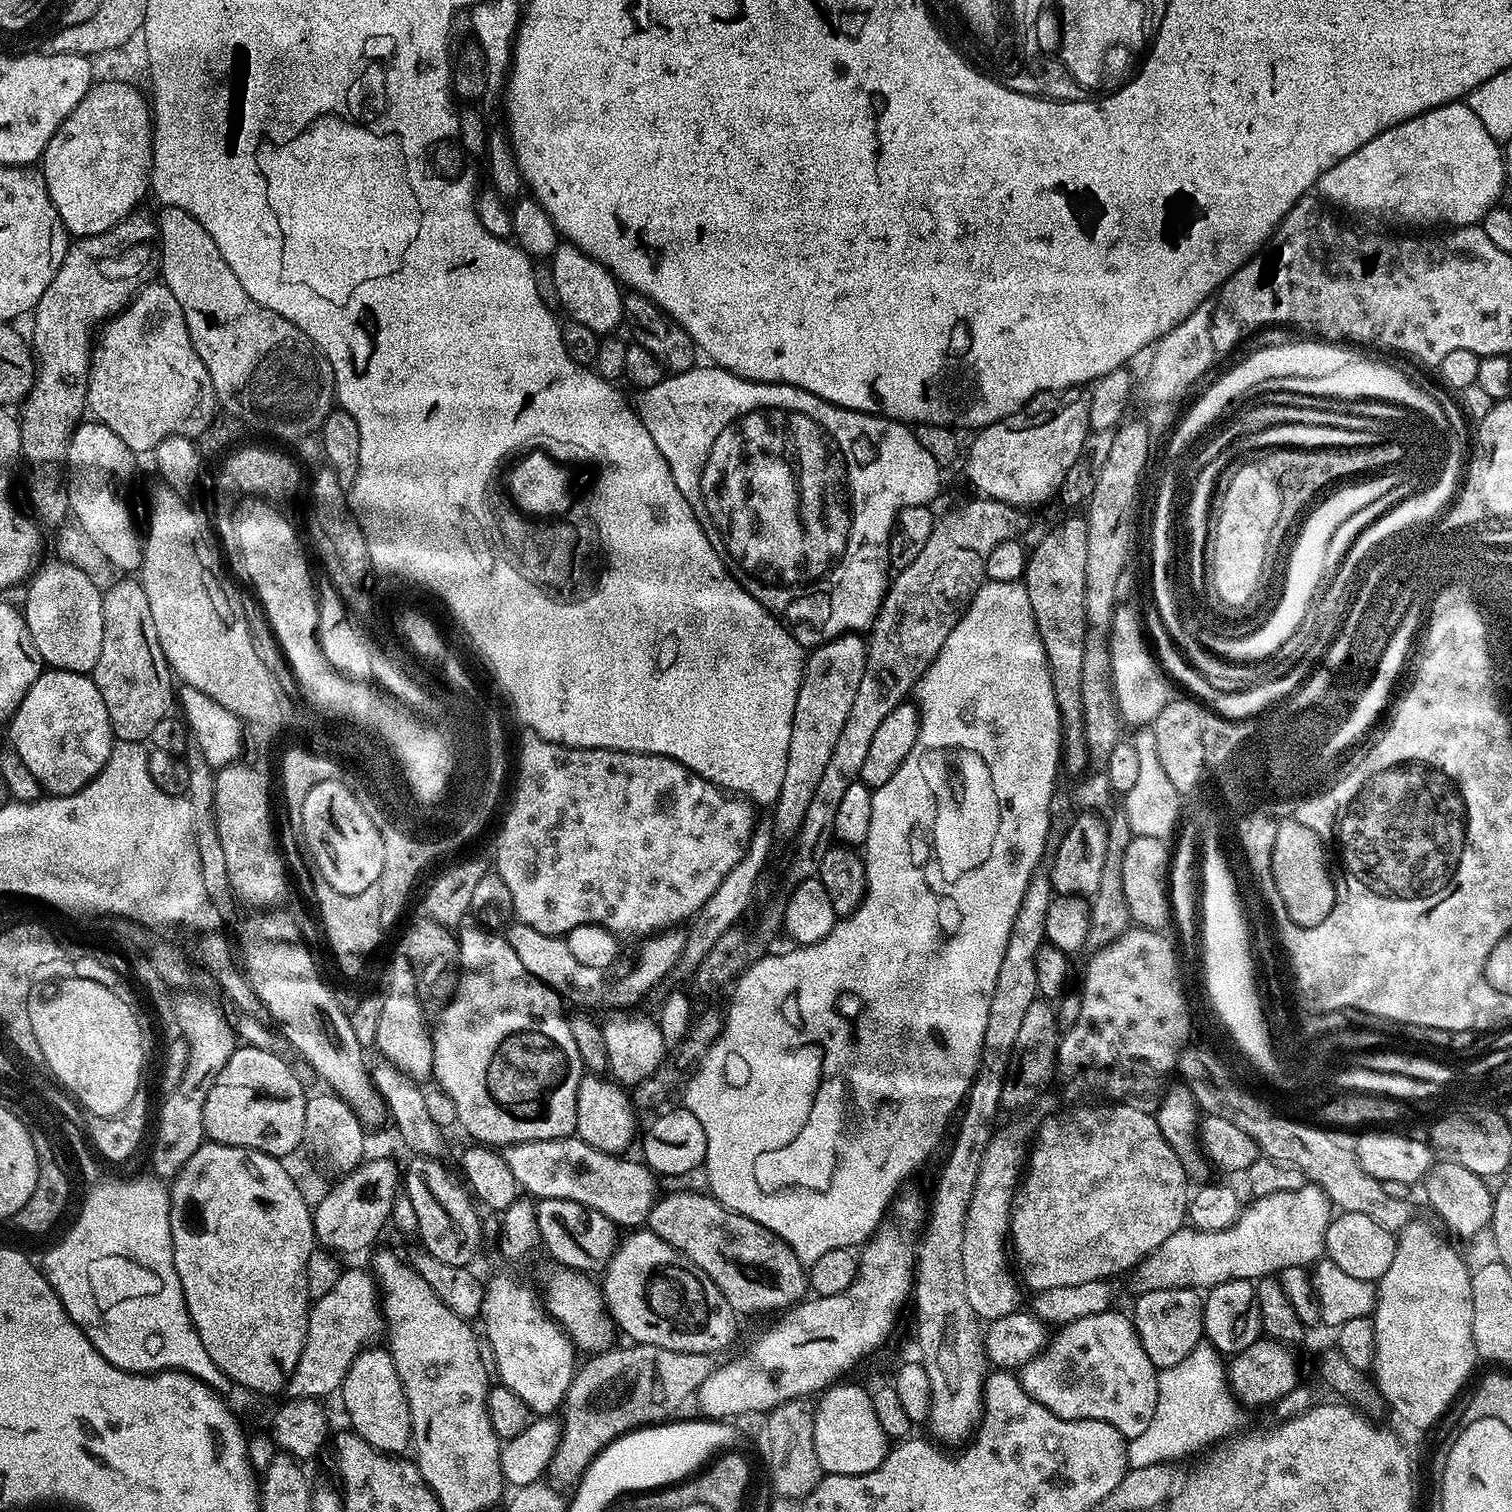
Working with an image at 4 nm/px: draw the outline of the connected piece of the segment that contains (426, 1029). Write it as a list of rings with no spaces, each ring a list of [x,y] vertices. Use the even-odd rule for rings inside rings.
[[[398,954],[388,968],[388,990],[383,993],[382,1014],[378,1017],[377,1038],[374,1045],[379,1055],[391,1061],[411,1080],[424,1082],[432,1076],[432,1038],[430,1024],[424,1021],[424,1008],[416,993],[418,977],[404,954]]]

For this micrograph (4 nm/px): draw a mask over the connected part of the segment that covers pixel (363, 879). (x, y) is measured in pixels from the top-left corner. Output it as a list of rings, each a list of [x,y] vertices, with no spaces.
[[[322,781],[310,790],[306,802],[302,802],[302,838],[308,844],[308,851],[314,854],[318,870],[322,870],[334,890],[362,894],[362,890],[379,884],[385,864],[382,834],[370,822],[370,814],[362,810],[356,795],[340,781]]]

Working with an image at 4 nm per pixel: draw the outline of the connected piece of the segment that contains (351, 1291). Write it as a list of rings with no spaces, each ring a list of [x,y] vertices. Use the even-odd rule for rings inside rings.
[[[360,1268],[341,1271],[334,1287],[309,1307],[306,1342],[302,1346],[298,1366],[288,1379],[287,1395],[302,1400],[320,1400],[331,1392],[332,1395],[339,1393],[354,1360],[385,1328],[382,1300],[373,1273],[368,1270],[363,1272]]]

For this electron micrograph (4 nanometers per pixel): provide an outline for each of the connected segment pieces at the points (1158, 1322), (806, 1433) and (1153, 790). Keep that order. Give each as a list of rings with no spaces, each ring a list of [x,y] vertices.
[[[1163,1288],[1162,1290],[1144,1290],[1137,1298],[1136,1305],[1130,1309],[1132,1325],[1136,1327],[1138,1338],[1142,1342],[1142,1350],[1146,1350],[1146,1358],[1157,1370],[1178,1366],[1194,1346],[1205,1339],[1204,1335],[1204,1296],[1195,1288]]]
[[[803,1399],[780,1404],[767,1413],[766,1426],[754,1438],[754,1444],[768,1467],[768,1480],[780,1498],[802,1498],[818,1486],[822,1469],[814,1450],[814,1412]]]
[[[1141,727],[1137,732],[1140,733],[1134,737],[1134,743],[1138,750],[1138,775],[1134,787],[1123,793],[1122,801],[1133,836],[1167,841],[1168,835],[1171,837],[1177,831],[1180,822],[1182,793],[1176,789],[1174,782],[1170,782],[1166,770],[1162,770],[1162,762],[1158,762],[1158,750],[1151,727]]]

